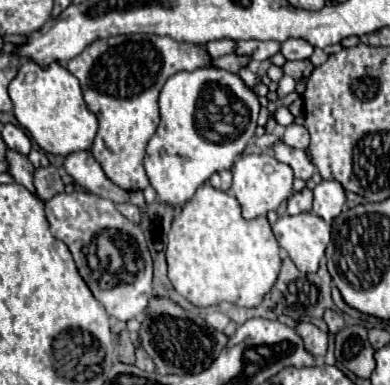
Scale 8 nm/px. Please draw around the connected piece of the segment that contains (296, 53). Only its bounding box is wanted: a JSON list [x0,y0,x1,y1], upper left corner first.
[280,39,314,59]

